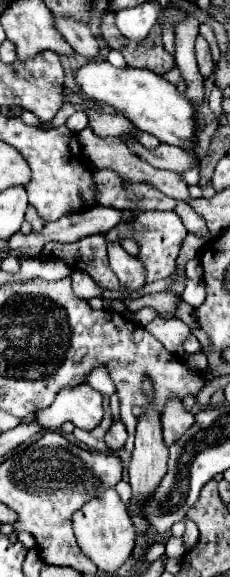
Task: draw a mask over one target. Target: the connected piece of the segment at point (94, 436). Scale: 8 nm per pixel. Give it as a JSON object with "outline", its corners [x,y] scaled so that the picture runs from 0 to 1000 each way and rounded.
{"outline":[[[461,709],[443,731],[409,742],[409,745],[348,745],[348,742],[322,742],[322,756],[348,769],[374,769],[391,780],[417,780],[417,783],[461,783],[461,766],[452,766],[452,756],[487,735],[491,724],[483,709]]]}

